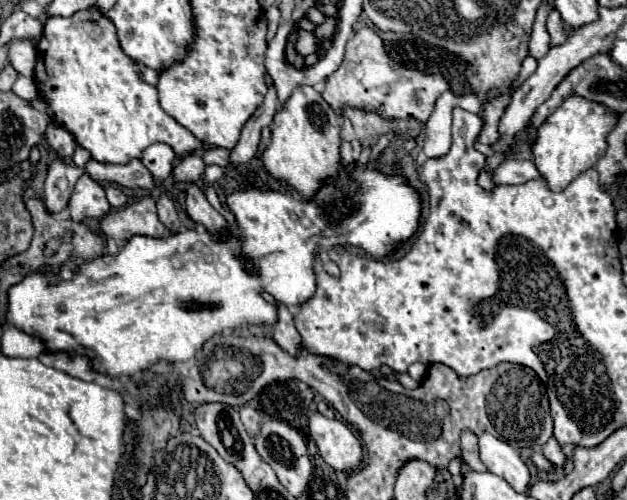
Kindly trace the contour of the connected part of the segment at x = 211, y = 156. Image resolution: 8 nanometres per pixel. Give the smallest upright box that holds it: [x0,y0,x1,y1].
[201,146,229,166]

